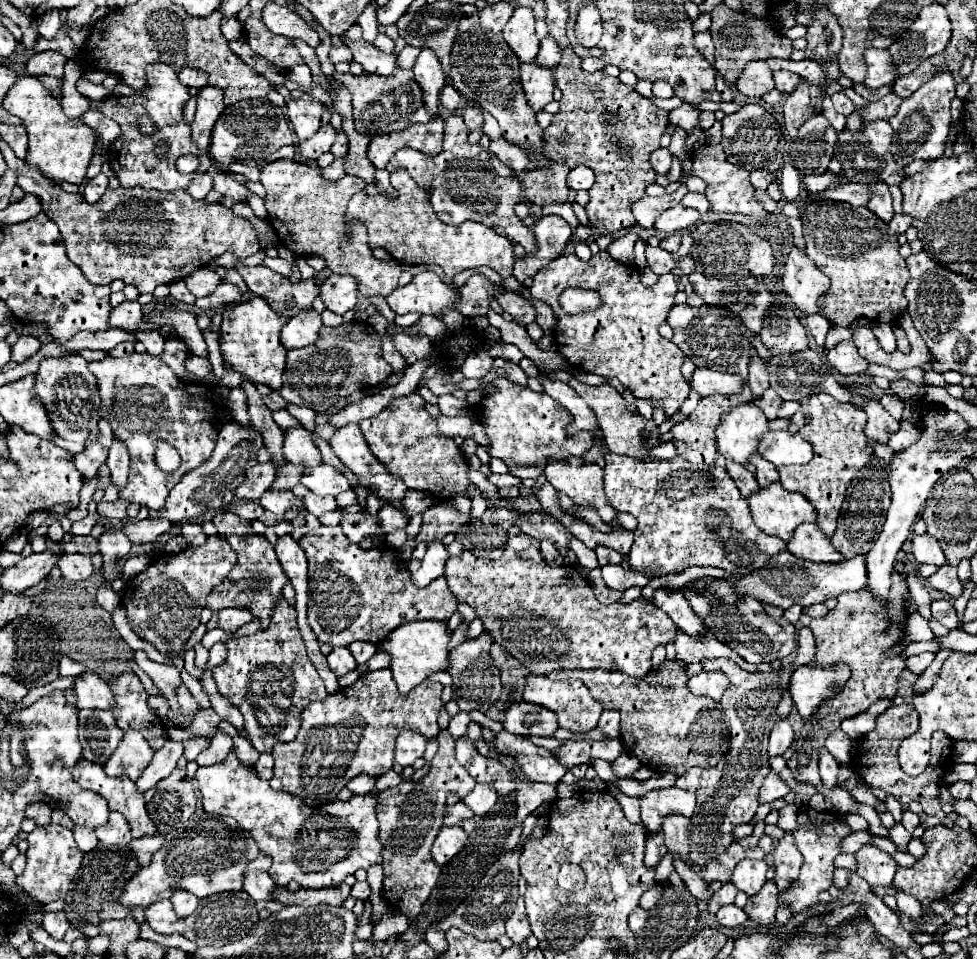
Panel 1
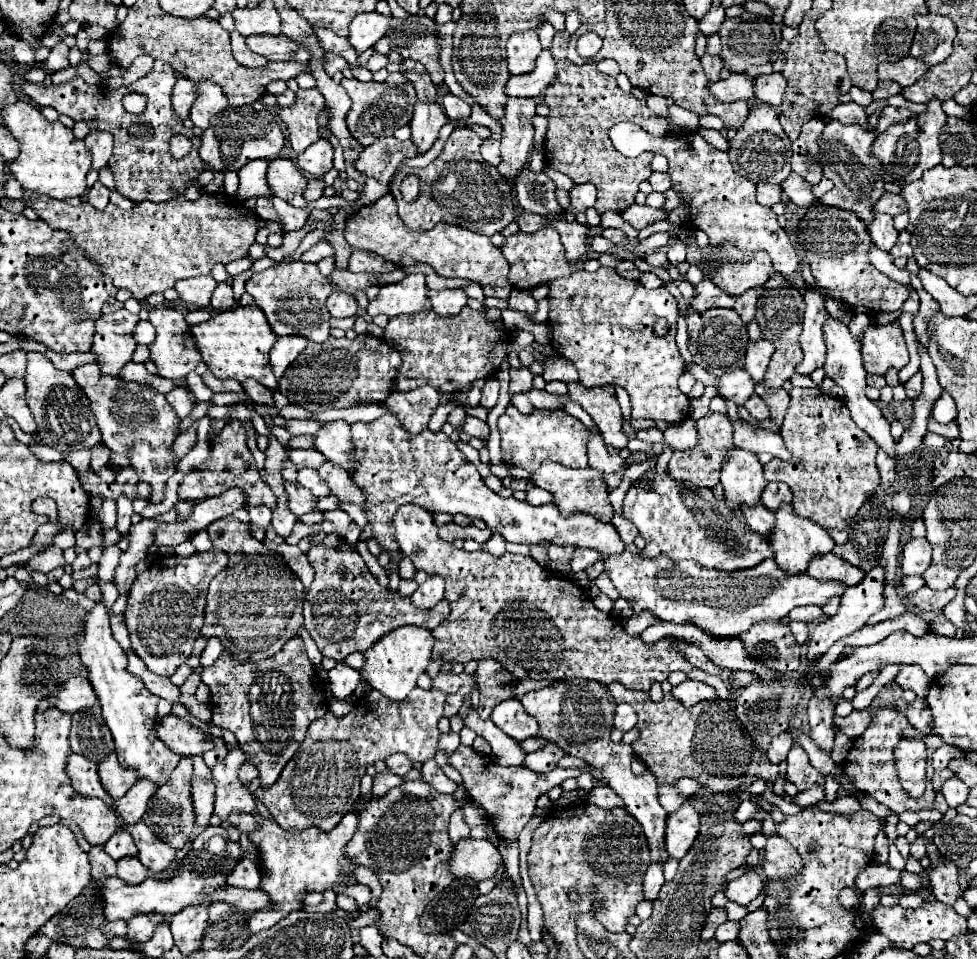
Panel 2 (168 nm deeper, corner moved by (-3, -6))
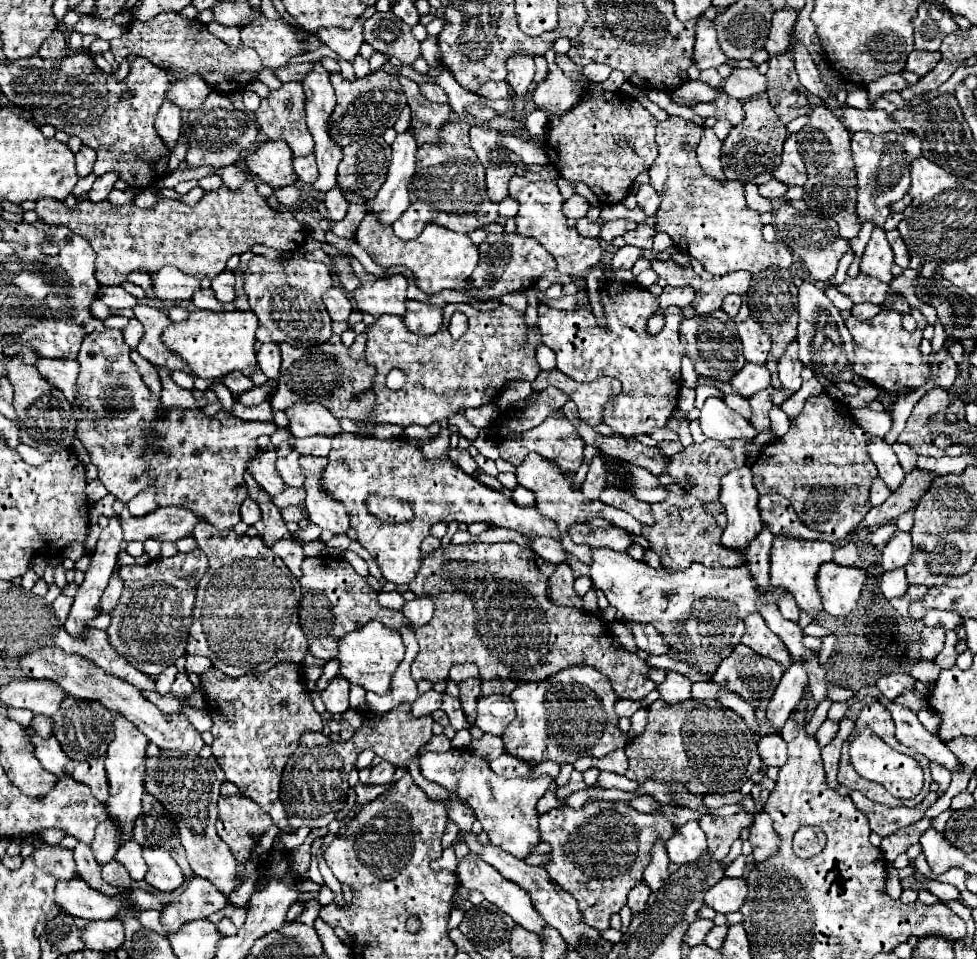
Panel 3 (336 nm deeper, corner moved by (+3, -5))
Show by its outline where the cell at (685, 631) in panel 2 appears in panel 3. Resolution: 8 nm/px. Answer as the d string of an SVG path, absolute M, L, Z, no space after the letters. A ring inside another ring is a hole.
M739 643L733 653L719 663L713 681L741 693L743 699L771 699L781 675L783 667L777 661L765 659Z

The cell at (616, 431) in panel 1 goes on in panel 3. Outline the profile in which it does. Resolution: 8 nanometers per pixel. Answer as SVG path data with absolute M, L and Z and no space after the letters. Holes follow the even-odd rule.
M557 369L541 371L531 385L535 391L543 391L545 387L553 385L563 393L567 393L575 401L579 409L579 417L587 421L591 427L603 423L605 403L613 401L621 393L621 381L615 377L601 377L591 383L579 383Z

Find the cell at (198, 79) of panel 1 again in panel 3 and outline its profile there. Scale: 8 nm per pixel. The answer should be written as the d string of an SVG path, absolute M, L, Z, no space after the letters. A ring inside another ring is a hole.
M165 99L157 113L155 127L157 127L157 133L161 135L161 139L165 139L165 143L169 143L169 147L173 149L177 143L177 137L181 133L181 109L173 101Z

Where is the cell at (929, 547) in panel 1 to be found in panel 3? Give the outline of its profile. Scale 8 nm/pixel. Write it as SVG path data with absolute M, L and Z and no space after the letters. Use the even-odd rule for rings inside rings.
M897 531L893 539L881 549L881 567L883 571L893 571L899 567L905 567L911 561L913 555L913 543L909 533Z

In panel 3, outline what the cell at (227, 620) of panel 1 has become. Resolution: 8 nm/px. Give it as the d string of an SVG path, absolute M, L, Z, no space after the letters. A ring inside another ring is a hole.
M187 655L187 671L201 675L201 671L207 671L212 666L211 661L207 657L199 657L199 655Z

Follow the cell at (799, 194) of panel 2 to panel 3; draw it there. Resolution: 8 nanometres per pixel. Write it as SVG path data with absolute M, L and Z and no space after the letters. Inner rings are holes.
M771 179L769 183L765 183L765 185L761 185L759 187L759 193L763 195L763 197L769 197L771 201L785 201L785 193L787 193L787 185L785 183L781 183L781 181L777 181L777 179Z

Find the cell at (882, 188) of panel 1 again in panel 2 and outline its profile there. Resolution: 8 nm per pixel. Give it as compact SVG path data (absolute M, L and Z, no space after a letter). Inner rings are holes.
M877 214L869 226L869 234L871 234L873 244L879 250L889 252L893 248L893 244L897 242L899 232L893 228L893 218L889 214Z

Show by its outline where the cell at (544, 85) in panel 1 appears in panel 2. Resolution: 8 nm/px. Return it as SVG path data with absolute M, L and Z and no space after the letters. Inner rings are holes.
M507 98L505 104L505 112L503 118L499 120L503 134L501 134L501 156L503 156L503 164L497 166L499 174L509 180L515 178L525 164L529 162L529 152L533 148L533 116L535 116L535 106L537 106L537 98Z

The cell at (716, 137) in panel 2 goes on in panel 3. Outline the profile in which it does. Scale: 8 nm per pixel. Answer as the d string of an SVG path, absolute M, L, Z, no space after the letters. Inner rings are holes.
M705 129L701 143L697 147L697 159L709 175L713 175L717 179L725 179L719 155L721 155L721 141L717 139L717 135L711 129Z

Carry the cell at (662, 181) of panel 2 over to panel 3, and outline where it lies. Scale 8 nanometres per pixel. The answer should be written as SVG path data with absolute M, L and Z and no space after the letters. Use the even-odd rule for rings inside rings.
M645 183L639 187L639 193L637 193L637 203L639 207L643 207L645 215L655 215L659 205L661 205L661 193L653 189L653 185Z

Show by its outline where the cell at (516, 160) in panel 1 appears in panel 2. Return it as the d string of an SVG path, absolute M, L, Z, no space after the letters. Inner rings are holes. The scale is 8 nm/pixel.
M487 138L481 144L481 156L491 164L491 166L499 166L501 158L499 158L499 140Z

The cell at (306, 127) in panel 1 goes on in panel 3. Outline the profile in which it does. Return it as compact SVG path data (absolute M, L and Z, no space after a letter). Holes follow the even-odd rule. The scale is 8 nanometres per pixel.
M301 81L283 83L281 89L271 91L267 99L261 99L261 105L255 111L255 117L263 133L269 139L283 139L295 157L303 157L313 151L313 137L305 125L305 89Z

